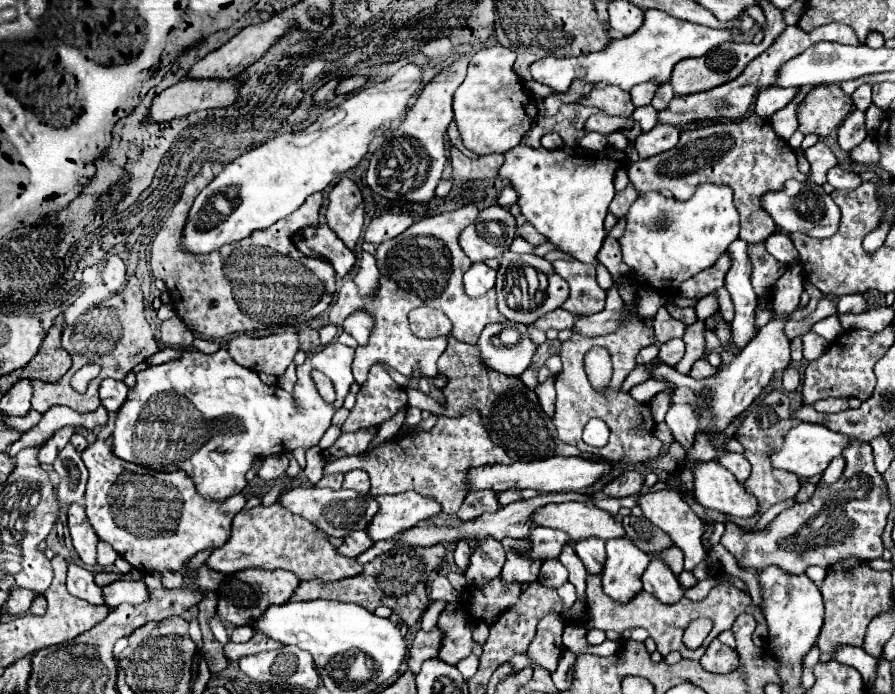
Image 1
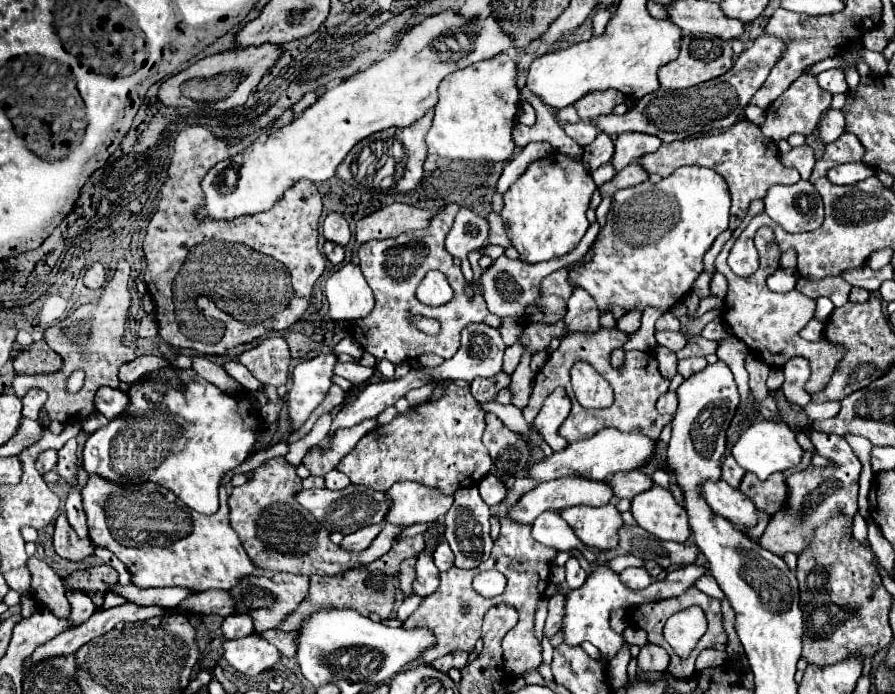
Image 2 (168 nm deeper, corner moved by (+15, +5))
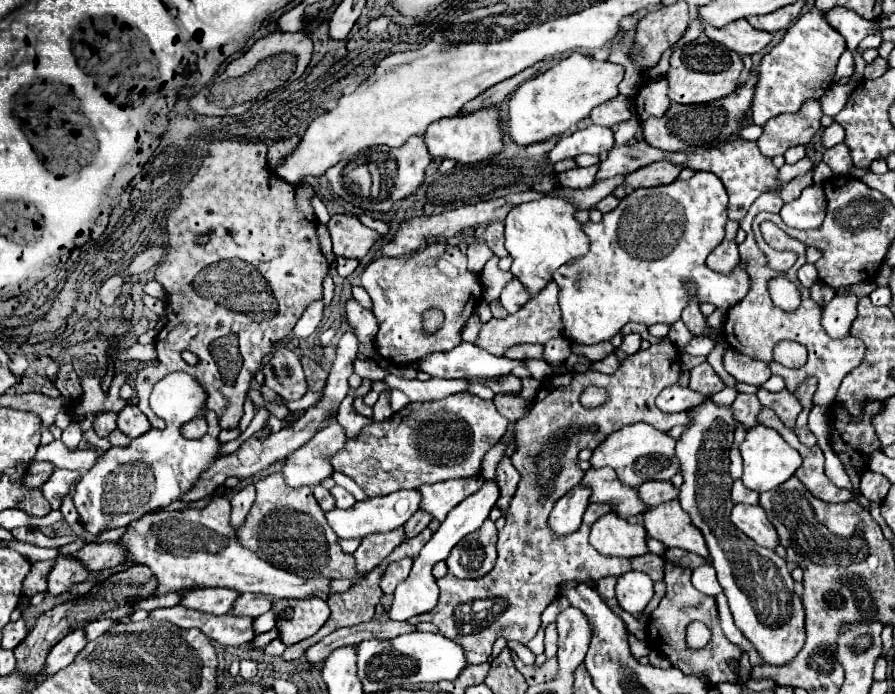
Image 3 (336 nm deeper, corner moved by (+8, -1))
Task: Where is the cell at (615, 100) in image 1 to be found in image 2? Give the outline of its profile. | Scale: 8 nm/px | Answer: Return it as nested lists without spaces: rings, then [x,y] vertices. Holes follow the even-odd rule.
[[[609,89],[609,91],[585,95],[585,99],[579,99],[573,107],[577,109],[583,121],[593,121],[599,115],[609,115],[619,103],[625,103],[625,95],[621,95],[621,91],[617,89]]]

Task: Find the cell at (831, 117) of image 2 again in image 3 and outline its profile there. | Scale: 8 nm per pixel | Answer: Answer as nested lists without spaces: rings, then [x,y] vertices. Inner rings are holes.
[[[832,123],[830,127],[824,129],[822,133],[822,141],[824,141],[824,147],[834,147],[838,143],[844,143],[844,127],[838,125],[838,123]]]

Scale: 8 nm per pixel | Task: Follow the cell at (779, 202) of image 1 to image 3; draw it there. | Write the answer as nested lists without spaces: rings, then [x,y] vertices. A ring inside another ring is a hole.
[[[808,185],[802,195],[790,203],[784,203],[780,209],[780,217],[788,227],[794,229],[818,229],[824,221],[826,213],[826,197],[820,185]]]

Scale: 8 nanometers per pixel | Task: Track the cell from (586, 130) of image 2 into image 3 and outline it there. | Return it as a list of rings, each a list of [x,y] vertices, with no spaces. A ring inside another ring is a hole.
[[[590,125],[586,129],[572,131],[570,135],[562,137],[546,155],[546,163],[558,163],[570,157],[576,157],[580,153],[590,155],[602,155],[608,153],[614,145],[614,133],[608,127]]]

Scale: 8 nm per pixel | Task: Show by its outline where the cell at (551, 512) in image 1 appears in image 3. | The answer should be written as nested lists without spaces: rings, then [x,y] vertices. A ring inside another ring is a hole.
[[[606,513],[594,521],[590,531],[590,545],[602,555],[618,555],[630,559],[648,553],[644,537],[646,531],[640,523],[632,525],[614,513]]]

